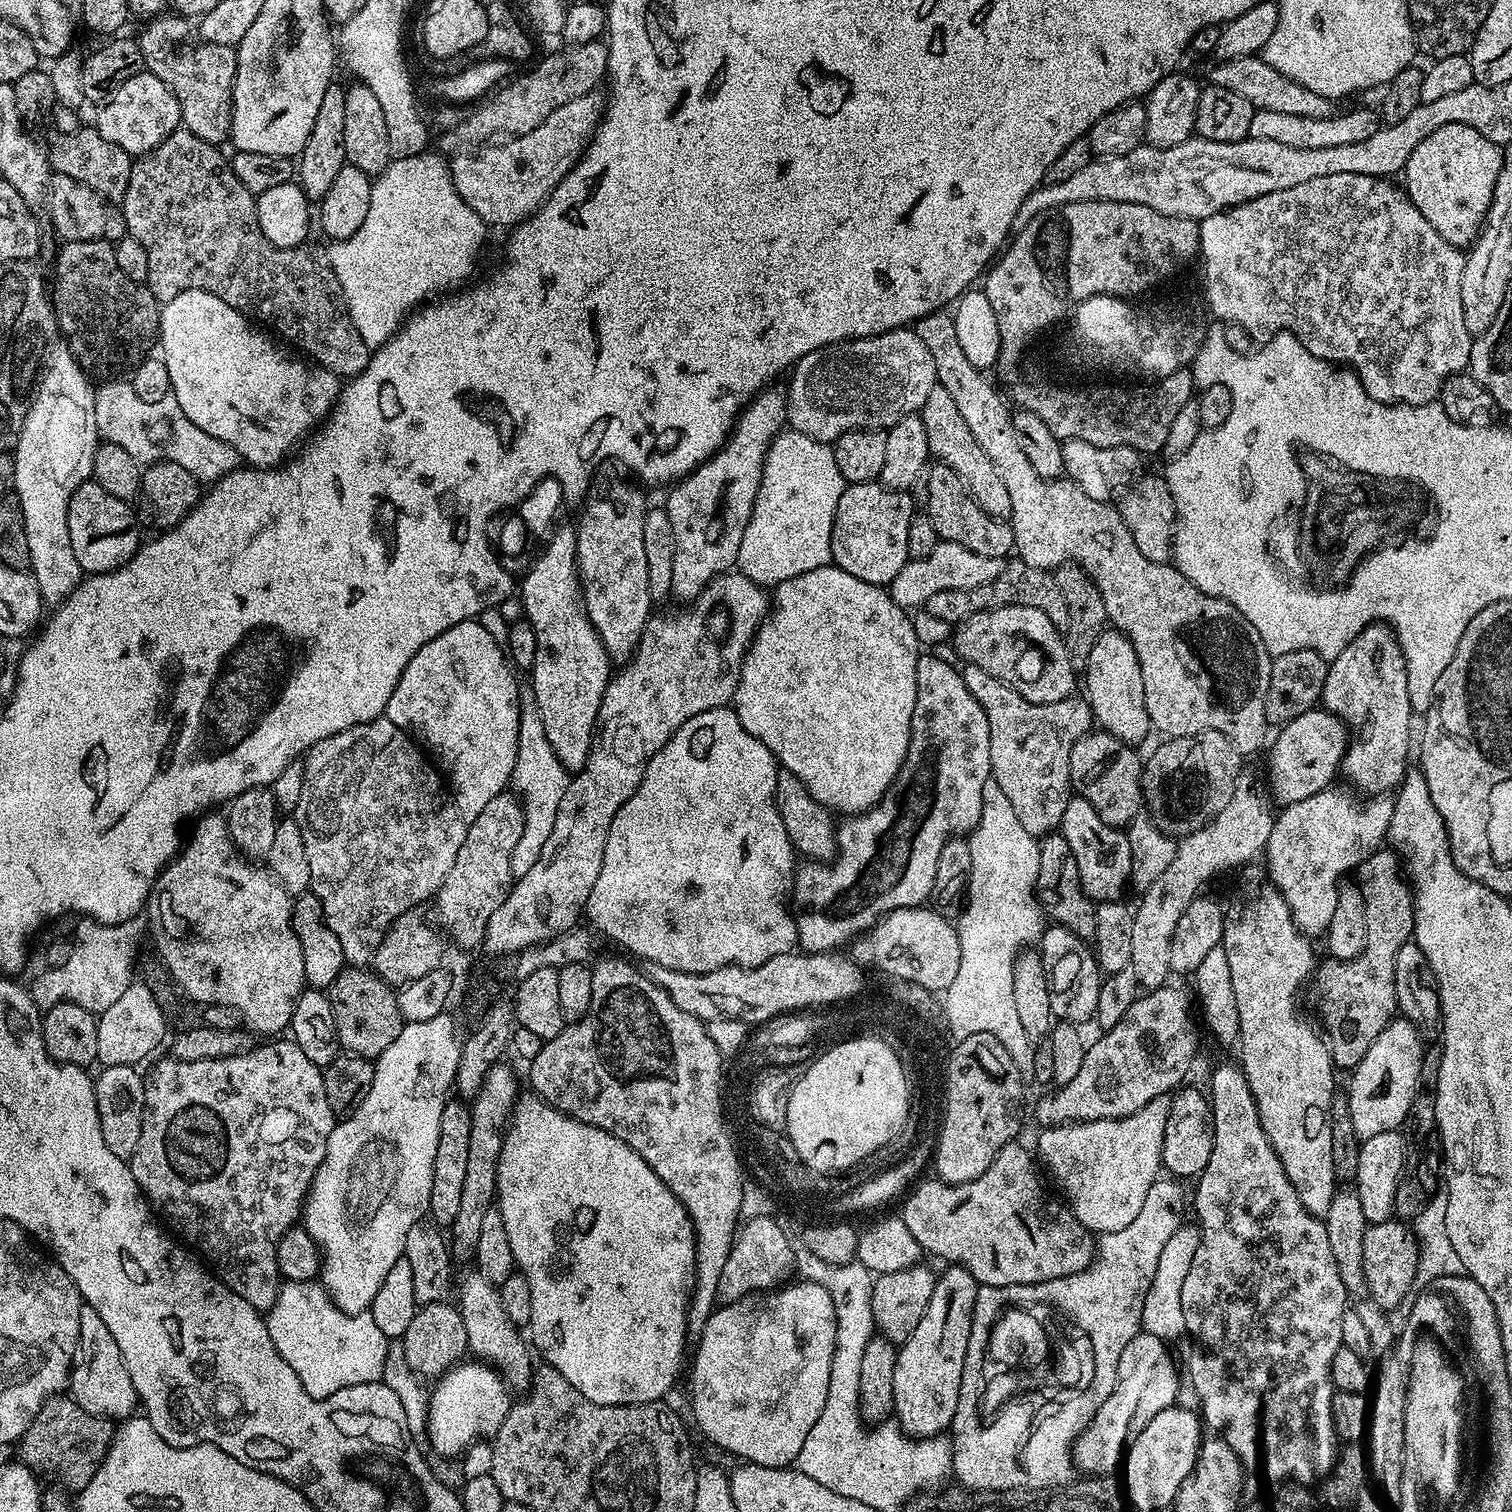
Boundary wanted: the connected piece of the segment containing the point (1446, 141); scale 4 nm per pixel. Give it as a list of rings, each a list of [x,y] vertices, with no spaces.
[[[1442,126],[1434,130],[1430,138],[1418,142],[1404,167],[1402,184],[1422,218],[1438,230],[1446,243],[1464,250],[1484,225],[1503,161],[1501,145],[1490,142],[1490,138],[1482,138],[1474,126]]]

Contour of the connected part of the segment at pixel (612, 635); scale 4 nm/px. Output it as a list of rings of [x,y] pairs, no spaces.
[[[616,484],[593,504],[585,503],[580,525],[574,528],[576,570],[580,574],[584,609],[612,662],[632,659],[636,643],[654,612],[650,581],[646,578],[646,545],[642,542],[642,526],[646,526],[650,504],[644,501],[641,489],[632,484]]]

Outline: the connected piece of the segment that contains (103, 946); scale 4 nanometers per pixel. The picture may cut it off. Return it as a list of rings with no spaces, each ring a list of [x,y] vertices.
[[[143,915],[131,916],[121,924],[99,924],[91,918],[81,919],[76,925],[75,935],[71,937],[70,959],[57,968],[45,967],[44,973],[30,984],[34,1002],[41,1010],[53,1008],[62,1002],[74,1002],[82,1006],[82,1010],[90,1010],[93,1014],[105,1012],[110,1006],[114,1006],[114,1002],[118,1002],[118,998],[122,998],[122,994],[126,994],[126,990],[134,983],[132,963],[136,960],[136,947],[143,936],[145,939],[146,920]]]

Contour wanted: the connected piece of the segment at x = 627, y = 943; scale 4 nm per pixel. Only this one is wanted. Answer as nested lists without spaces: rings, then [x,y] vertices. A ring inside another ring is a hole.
[[[731,707],[706,710],[687,720],[670,738],[670,742],[666,742],[666,746],[662,746],[662,750],[658,750],[658,754],[650,758],[638,790],[634,790],[634,794],[621,806],[618,814],[614,814],[614,822],[610,822],[602,870],[598,873],[598,882],[594,882],[594,890],[590,890],[586,909],[587,919],[592,919],[591,927],[597,933],[600,931],[602,935],[609,936],[614,943],[621,944],[626,951],[633,952],[628,953],[633,957],[641,956],[648,964],[666,966],[670,970],[682,972],[713,972],[732,965],[753,968],[762,966],[762,962],[778,954],[793,951],[798,941],[796,921],[790,907],[790,893],[792,877],[798,867],[798,856],[776,809],[777,771],[776,757],[771,750],[762,746],[762,742],[758,742],[758,738],[754,738],[754,734],[750,734],[746,726],[742,726],[742,722],[738,722]]]

